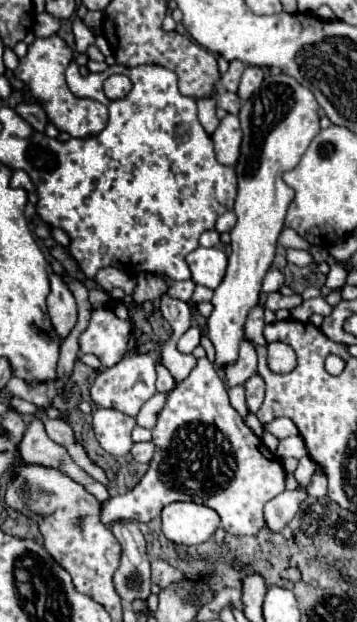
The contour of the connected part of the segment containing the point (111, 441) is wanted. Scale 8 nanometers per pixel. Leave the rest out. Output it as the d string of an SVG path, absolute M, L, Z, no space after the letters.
M98 408L92 420L100 446L112 456L124 456L132 448L132 428L136 420L112 408Z

